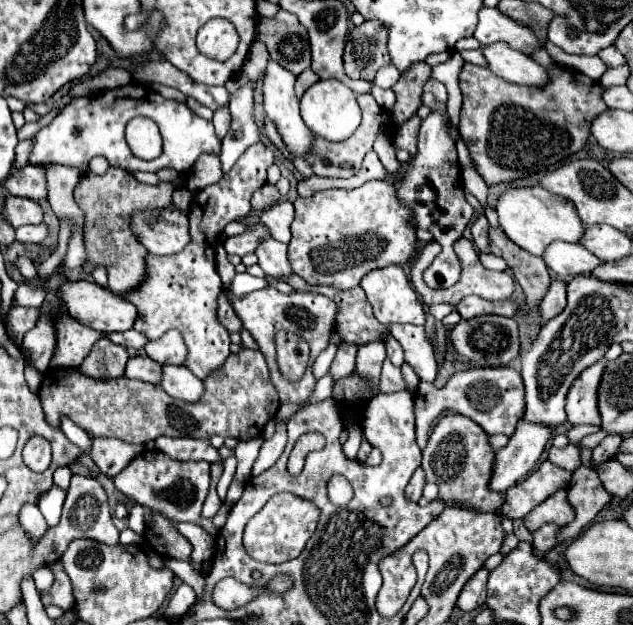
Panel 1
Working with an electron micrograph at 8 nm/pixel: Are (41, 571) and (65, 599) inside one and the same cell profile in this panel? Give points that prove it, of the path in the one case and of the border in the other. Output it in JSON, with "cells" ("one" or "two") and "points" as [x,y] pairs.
{"cells":"two","points":[[40,594],[43,591],[49,590],[53,586],[53,582],[55,582],[55,576],[49,570],[48,565]]}

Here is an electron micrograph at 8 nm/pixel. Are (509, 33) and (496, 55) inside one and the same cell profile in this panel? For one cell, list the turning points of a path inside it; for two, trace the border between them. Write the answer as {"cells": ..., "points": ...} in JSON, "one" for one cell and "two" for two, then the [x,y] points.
{"cells":"two","points":[[483,47],[490,47],[491,44],[496,43],[505,43],[508,44],[508,47],[513,48],[513,50],[523,52],[524,55],[532,57]]}

